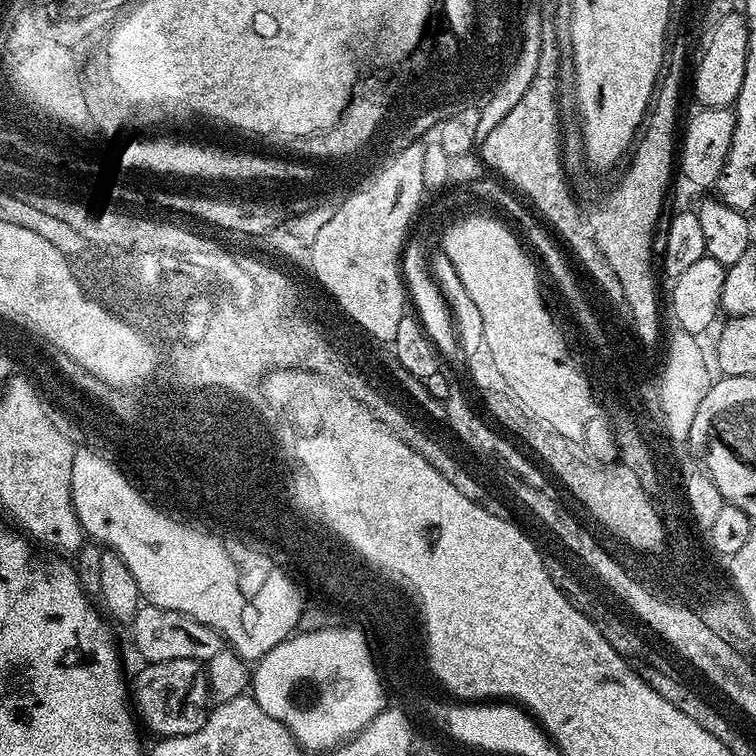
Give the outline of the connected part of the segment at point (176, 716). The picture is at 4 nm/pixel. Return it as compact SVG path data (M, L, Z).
M170 658L170 662L145 663L143 667L136 676L136 685L131 685L130 688L139 723L145 729L148 727L156 738L189 736L194 734L194 730L202 730L210 711L205 665L190 658Z

